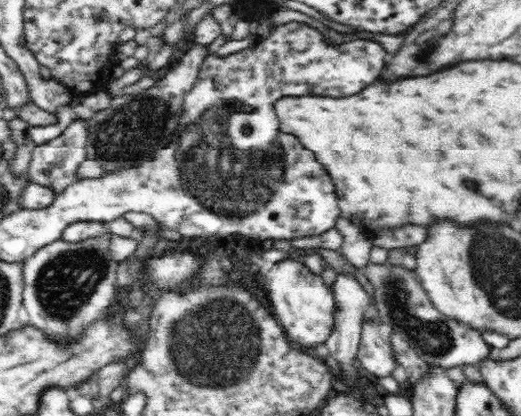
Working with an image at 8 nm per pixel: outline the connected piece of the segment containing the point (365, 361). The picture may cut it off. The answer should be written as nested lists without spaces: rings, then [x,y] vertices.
[[[365,321],[361,324],[361,339],[357,349],[357,362],[367,375],[390,375],[396,367],[389,329],[383,323]]]

